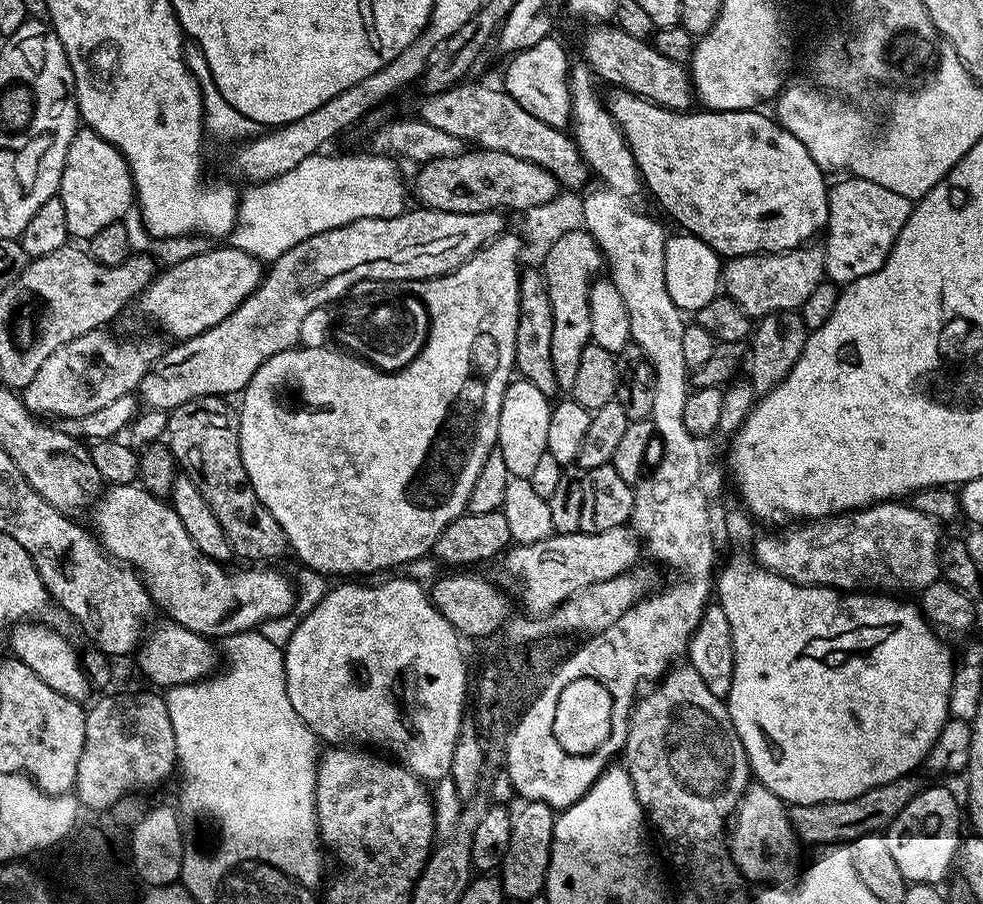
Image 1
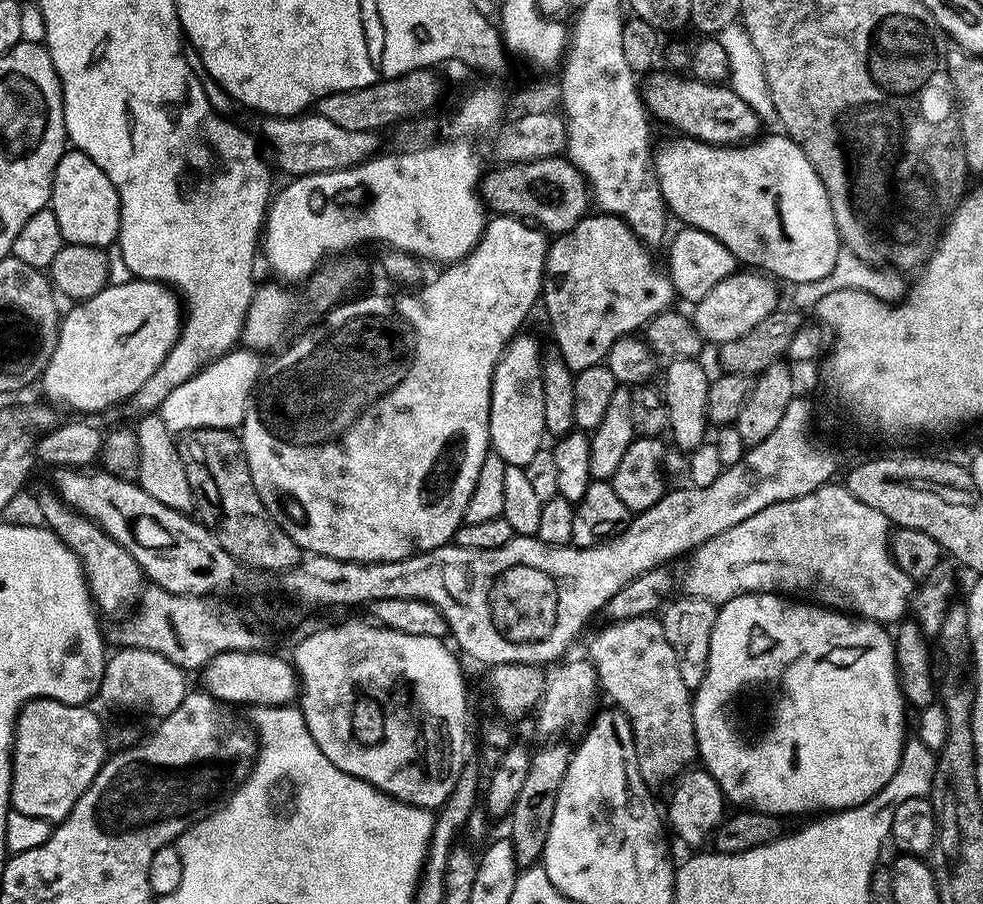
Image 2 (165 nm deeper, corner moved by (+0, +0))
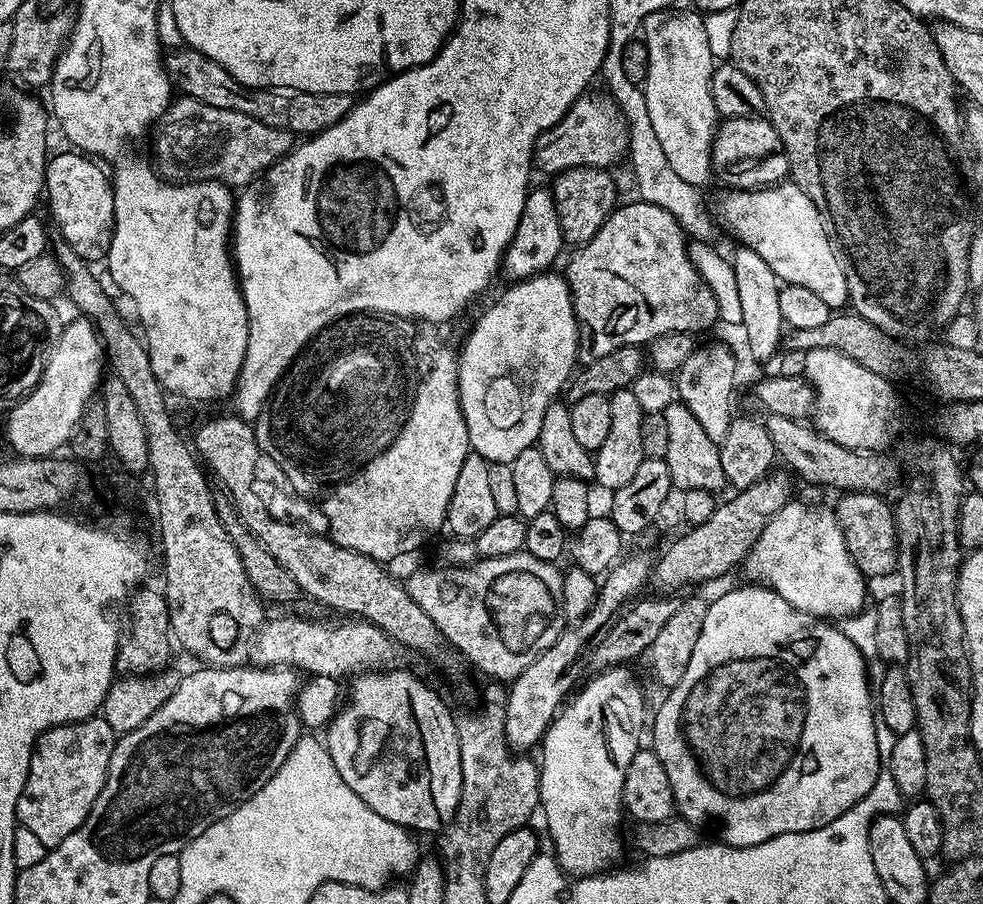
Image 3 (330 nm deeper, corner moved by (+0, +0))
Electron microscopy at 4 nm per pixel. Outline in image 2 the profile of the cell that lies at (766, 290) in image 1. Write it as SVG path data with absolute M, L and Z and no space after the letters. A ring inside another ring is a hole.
M737 270L732 275L722 278L718 286L714 286L698 301L695 301L690 319L696 325L698 334L709 345L719 346L731 342L734 338L742 338L742 334L758 326L762 318L777 311L780 292L777 281L756 270Z

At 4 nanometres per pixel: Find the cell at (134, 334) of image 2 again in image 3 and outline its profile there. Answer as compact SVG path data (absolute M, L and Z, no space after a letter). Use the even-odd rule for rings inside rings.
M75 319L63 325L61 336L55 340L53 352L49 355L39 382L27 396L11 405L7 413L8 425L4 432L17 457L59 453L59 448L71 441L72 432L78 426L82 414L93 403L95 396L92 395L95 392L97 395L101 387L106 372L104 345L100 343L96 326L91 320Z

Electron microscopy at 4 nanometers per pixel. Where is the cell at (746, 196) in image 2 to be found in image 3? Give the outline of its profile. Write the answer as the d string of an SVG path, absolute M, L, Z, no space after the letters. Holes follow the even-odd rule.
M795 182L770 184L766 188L728 190L725 193L714 207L719 223L723 227L725 224L741 245L754 250L780 282L814 290L814 294L818 294L830 310L843 309L849 303L846 274L826 227L825 217L820 215L820 209L810 202Z

